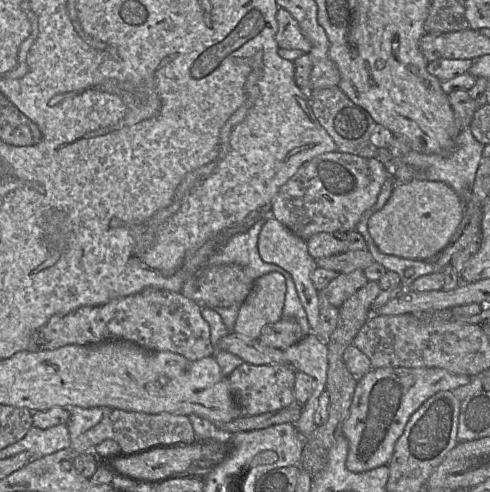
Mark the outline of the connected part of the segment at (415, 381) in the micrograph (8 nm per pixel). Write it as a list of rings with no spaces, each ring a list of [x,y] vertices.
[[[372,368],[358,377],[349,414],[342,433],[348,440],[346,468],[361,473],[389,463],[397,440],[411,415],[439,391],[453,391],[471,381],[468,375],[456,375],[442,368]]]

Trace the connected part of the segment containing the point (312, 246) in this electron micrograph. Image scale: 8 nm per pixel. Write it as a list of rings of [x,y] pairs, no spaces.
[[[357,230],[335,233],[320,232],[311,236],[306,243],[309,254],[314,259],[350,251],[367,250],[365,239]]]

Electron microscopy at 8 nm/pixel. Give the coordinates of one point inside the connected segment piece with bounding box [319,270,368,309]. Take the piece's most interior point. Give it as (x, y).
(344, 285)

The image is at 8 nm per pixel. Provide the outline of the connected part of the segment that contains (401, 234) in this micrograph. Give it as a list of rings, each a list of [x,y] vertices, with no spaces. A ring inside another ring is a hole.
[[[413,179],[394,186],[386,204],[368,220],[369,233],[384,254],[432,261],[448,245],[459,227],[465,203],[446,183]]]

